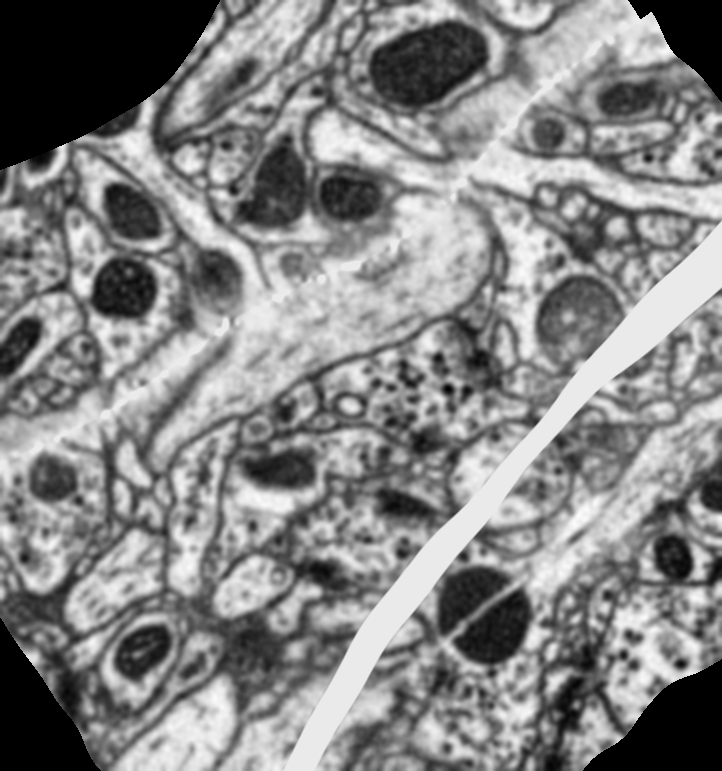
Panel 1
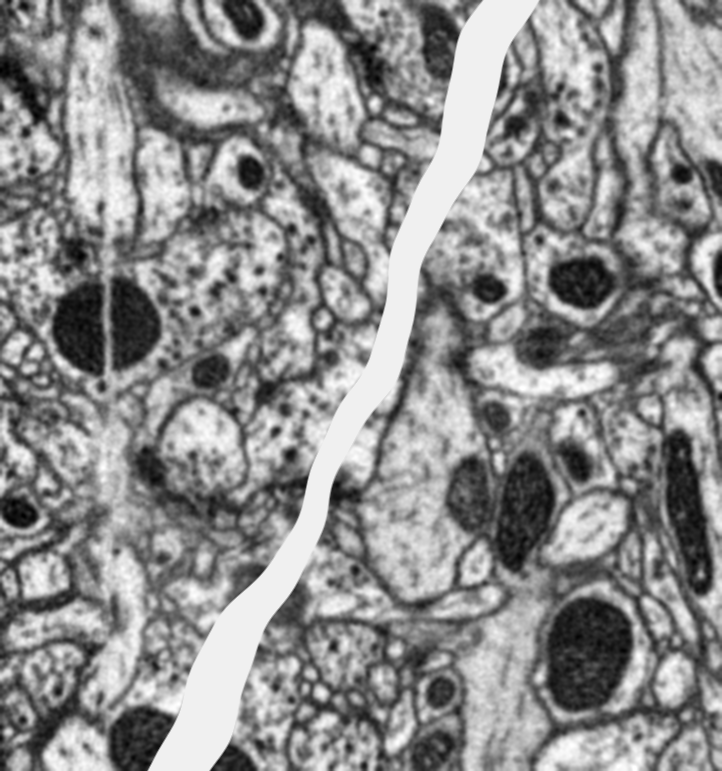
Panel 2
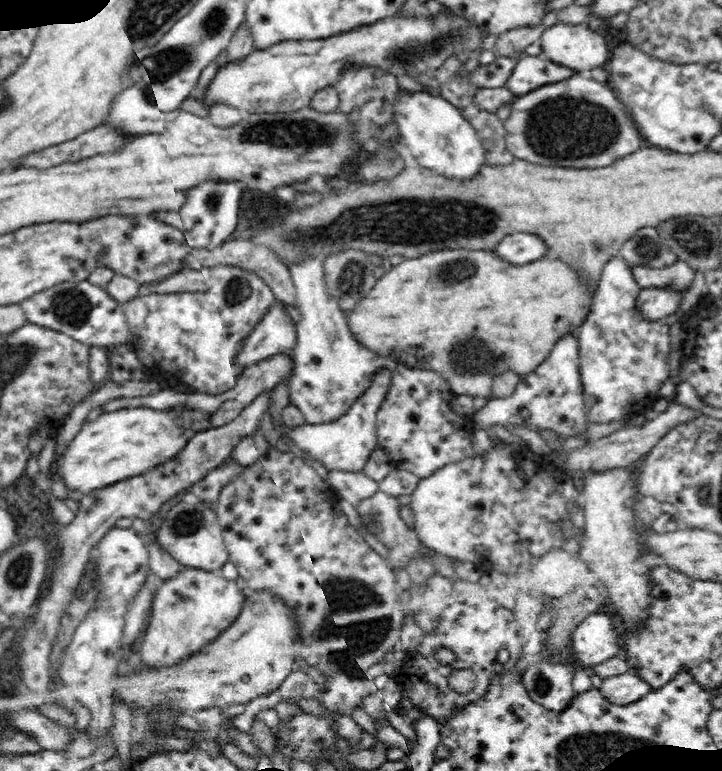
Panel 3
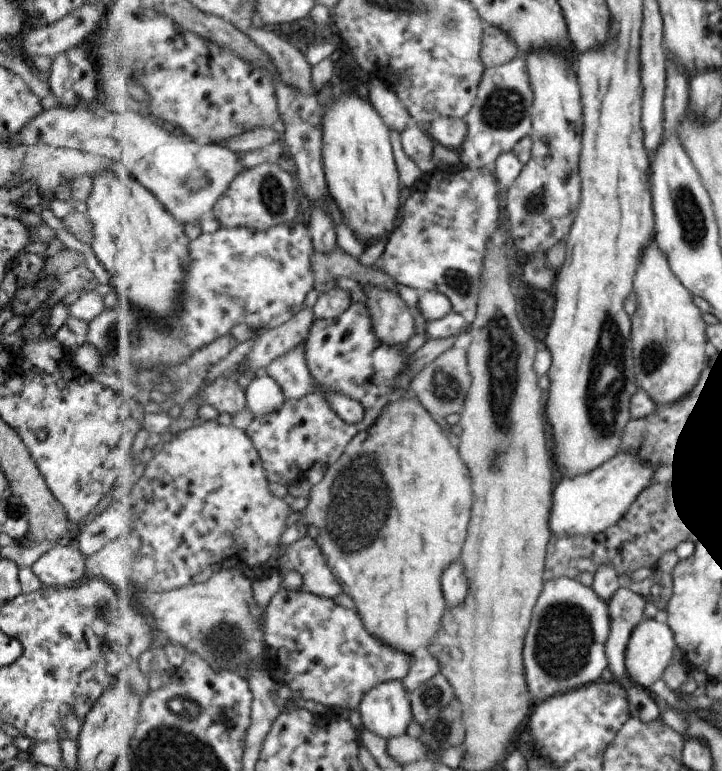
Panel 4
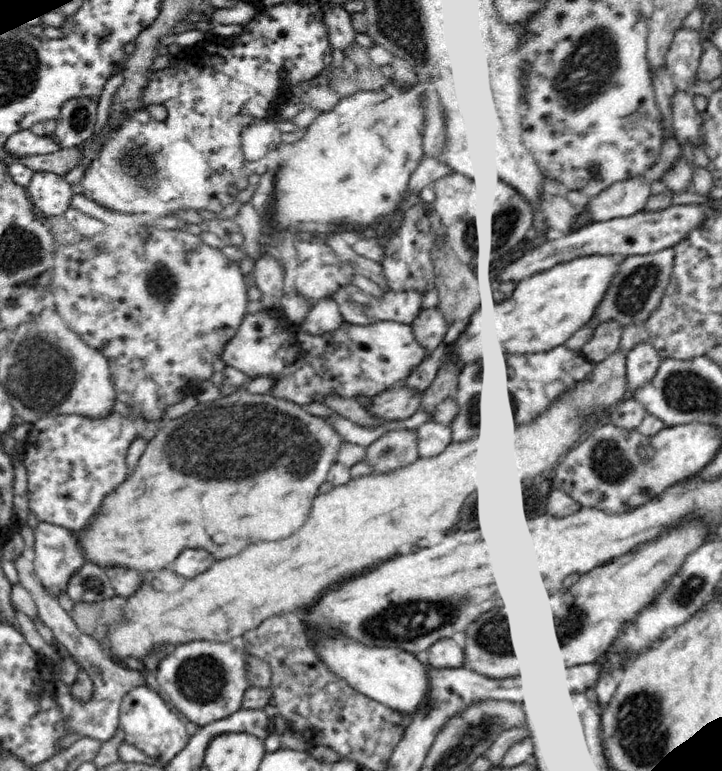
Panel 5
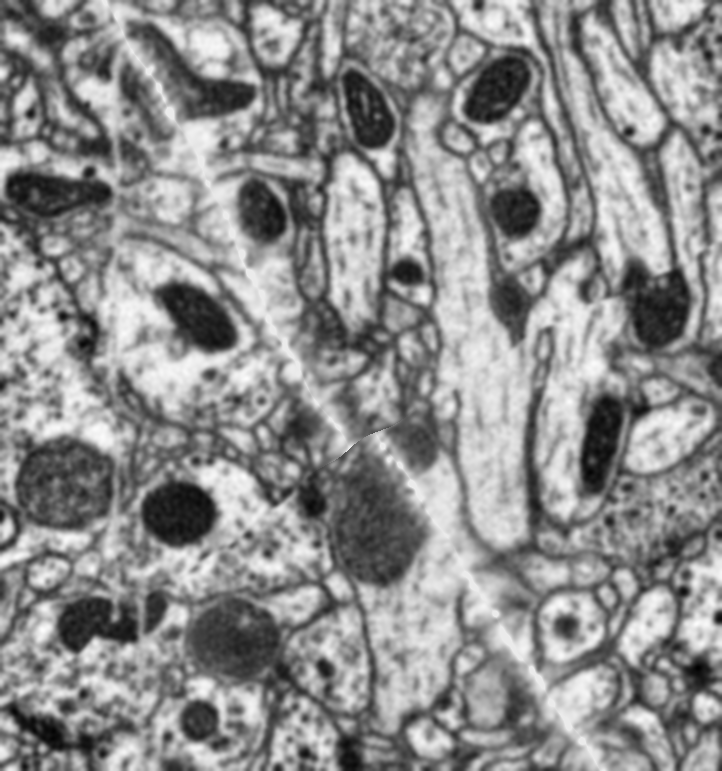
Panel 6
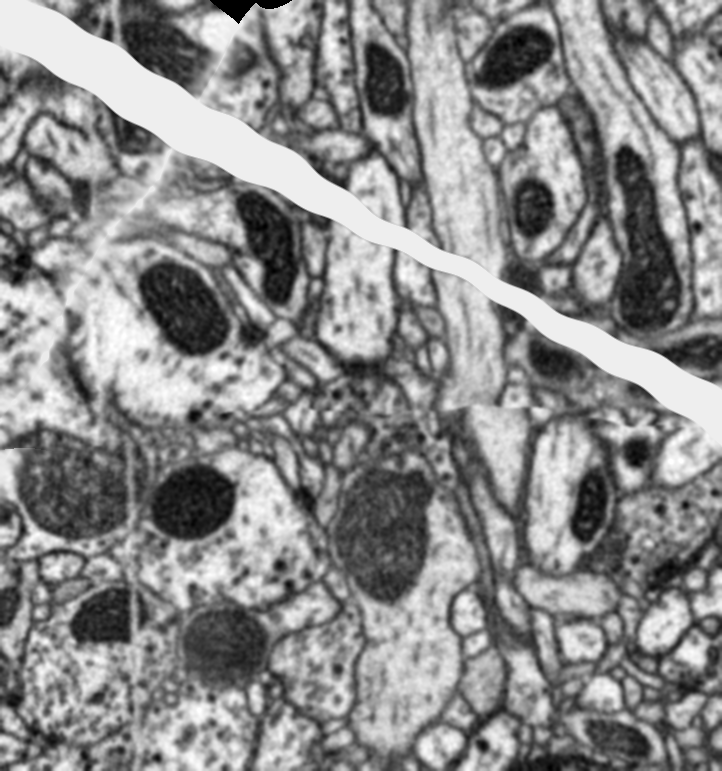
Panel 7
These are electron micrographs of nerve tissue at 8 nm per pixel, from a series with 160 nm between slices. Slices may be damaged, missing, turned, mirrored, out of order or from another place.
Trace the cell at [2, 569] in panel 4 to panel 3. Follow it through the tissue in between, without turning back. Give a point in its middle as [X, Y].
[624, 689]

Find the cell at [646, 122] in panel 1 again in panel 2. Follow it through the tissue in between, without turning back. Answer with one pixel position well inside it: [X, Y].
[402, 726]

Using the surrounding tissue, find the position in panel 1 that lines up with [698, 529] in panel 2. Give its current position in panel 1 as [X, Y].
[261, 47]

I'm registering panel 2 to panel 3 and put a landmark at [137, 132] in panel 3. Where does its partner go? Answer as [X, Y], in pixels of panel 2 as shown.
[682, 217]

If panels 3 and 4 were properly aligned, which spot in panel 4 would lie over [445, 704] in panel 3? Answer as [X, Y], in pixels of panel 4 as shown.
[21, 414]

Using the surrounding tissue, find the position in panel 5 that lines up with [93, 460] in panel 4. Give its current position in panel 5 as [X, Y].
[156, 179]

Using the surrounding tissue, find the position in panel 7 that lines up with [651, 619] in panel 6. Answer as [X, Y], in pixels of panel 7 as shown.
[657, 637]

